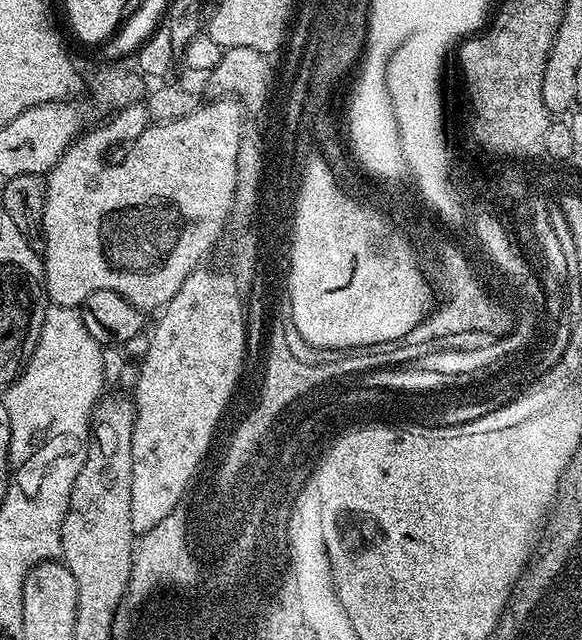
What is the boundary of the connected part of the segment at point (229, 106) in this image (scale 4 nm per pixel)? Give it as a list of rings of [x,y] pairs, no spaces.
[[[216,98],[210,103],[213,104],[201,103],[200,107],[186,118],[178,118],[174,122],[166,122],[165,124],[150,123],[148,106],[144,102],[133,102],[115,109],[114,114],[120,117],[120,124],[118,126],[119,132],[112,138],[113,142],[124,144],[127,140],[137,139],[133,142],[132,149],[125,154],[124,161],[121,164],[104,164],[104,151],[108,148],[108,140],[104,137],[104,132],[100,128],[94,129],[93,132],[85,131],[77,136],[72,141],[71,146],[64,151],[60,161],[54,165],[51,172],[47,173],[46,176],[48,185],[46,186],[46,210],[44,211],[44,226],[42,229],[44,282],[48,289],[49,301],[53,305],[61,308],[79,309],[84,300],[90,298],[90,294],[94,294],[94,290],[114,290],[114,294],[126,298],[136,308],[141,310],[156,308],[155,310],[160,310],[170,302],[170,298],[174,298],[174,294],[178,294],[182,282],[186,282],[188,275],[195,268],[201,267],[203,260],[200,259],[215,246],[216,239],[219,238],[220,240],[224,236],[224,226],[227,222],[235,190],[235,167],[237,165],[239,144],[246,133],[246,125],[244,126],[246,108],[240,100],[236,98]]]

